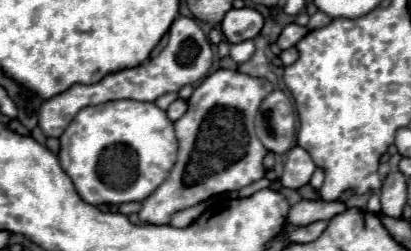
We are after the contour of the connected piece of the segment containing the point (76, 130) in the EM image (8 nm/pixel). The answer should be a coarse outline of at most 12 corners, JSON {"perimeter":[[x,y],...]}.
{"perimeter":[[153,102],[83,108],[59,162],[87,204],[145,200],[177,160]]}

